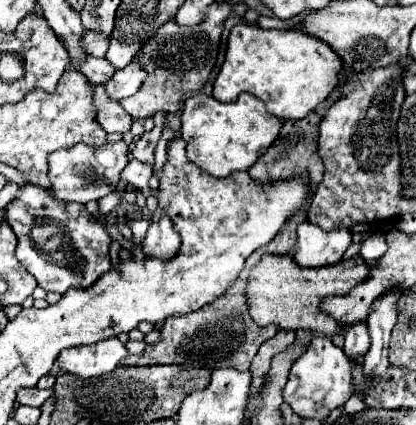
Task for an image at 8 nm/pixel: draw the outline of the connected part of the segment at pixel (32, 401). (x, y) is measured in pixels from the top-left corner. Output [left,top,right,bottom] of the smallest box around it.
[16,388,52,406]

